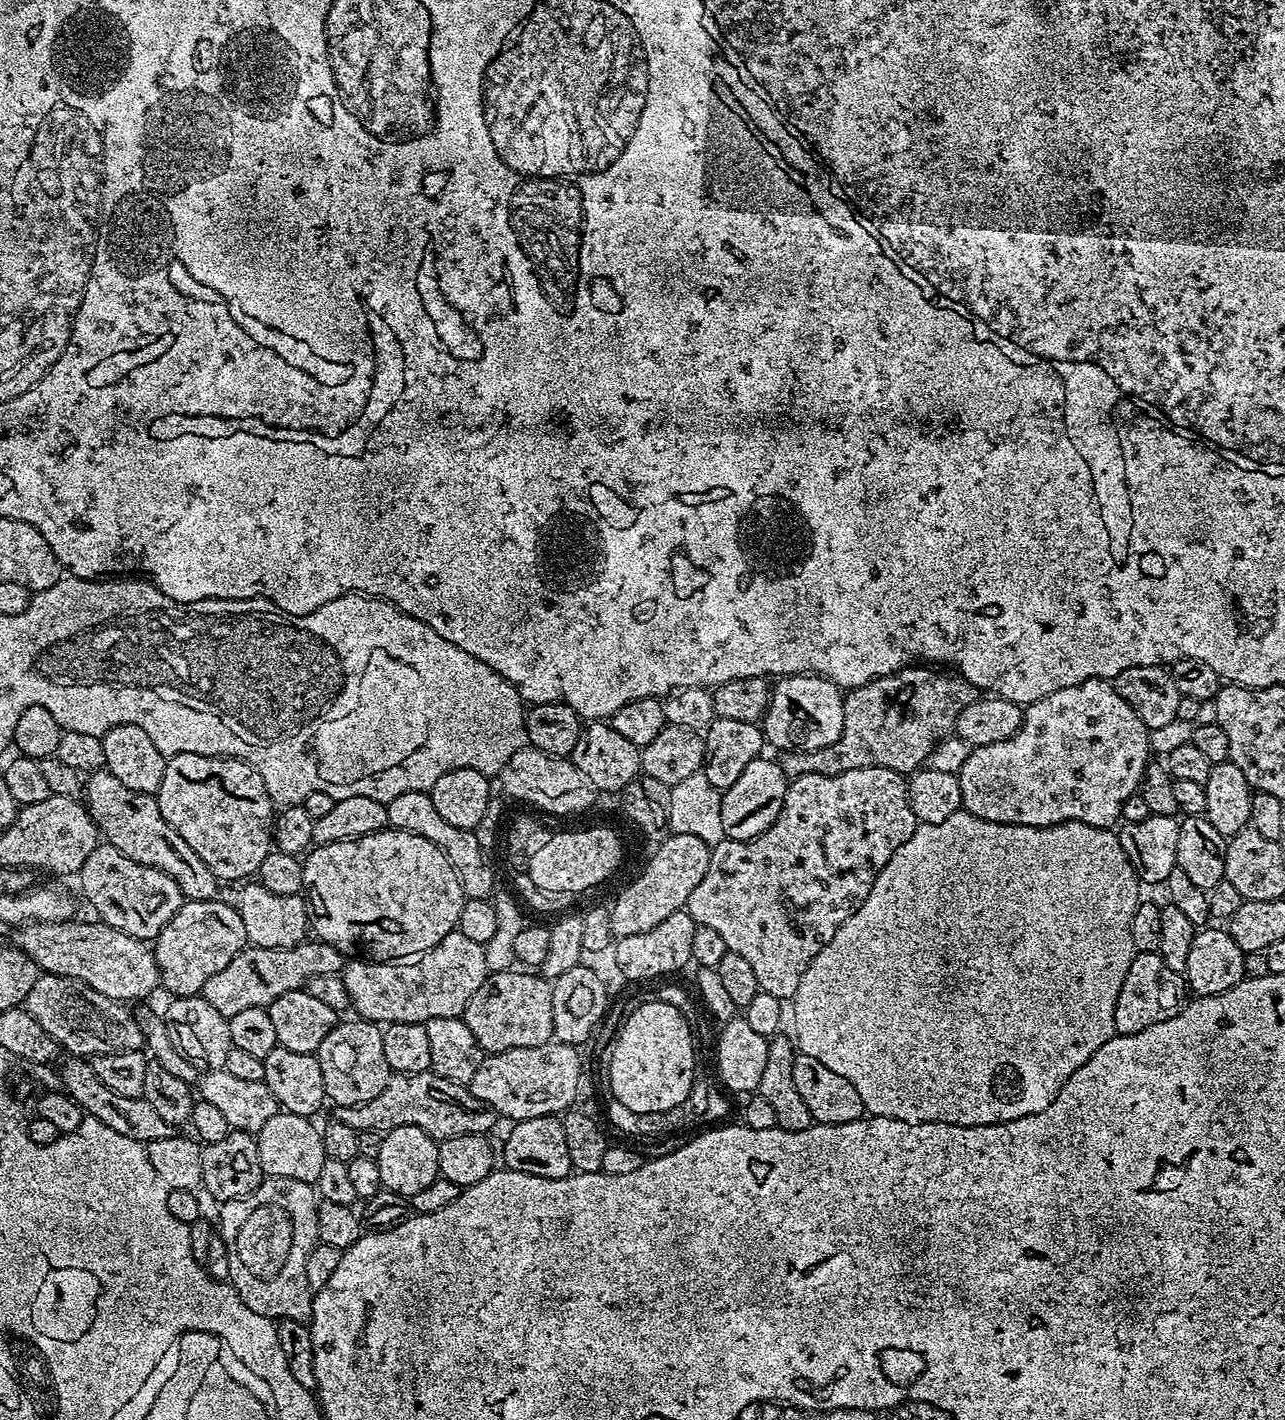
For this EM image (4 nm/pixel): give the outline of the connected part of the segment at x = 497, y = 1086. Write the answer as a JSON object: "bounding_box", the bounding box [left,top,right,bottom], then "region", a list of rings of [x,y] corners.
{"bounding_box":[466,1042,580,1122],"region":[[[559,1042],[493,1052],[481,1059],[466,1087],[508,1122],[564,1114],[580,1092],[580,1052],[575,1044]]]}

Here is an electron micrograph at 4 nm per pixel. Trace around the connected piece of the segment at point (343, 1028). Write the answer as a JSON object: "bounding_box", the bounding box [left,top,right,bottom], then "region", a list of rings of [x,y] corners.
{"bounding_box":[314,1018,394,1108],"region":[[[363,1018],[351,1019],[341,1019],[336,1028],[322,1038],[322,1046],[314,1053],[322,1066],[325,1097],[331,1103],[333,1100],[336,1108],[358,1106],[362,1102],[370,1102],[370,1098],[378,1098],[394,1074],[382,1047],[381,1025]]]}

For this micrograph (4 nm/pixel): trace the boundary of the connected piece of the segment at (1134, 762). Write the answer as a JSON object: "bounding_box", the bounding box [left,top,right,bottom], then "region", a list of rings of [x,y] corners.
{"bounding_box":[958,680,1150,828],"region":[[[1087,680],[1074,686],[1066,686],[1062,690],[1054,690],[1054,694],[1046,694],[1046,698],[1038,698],[1038,702],[1029,704],[1023,709],[1023,714],[1024,721],[1010,738],[1006,738],[1002,742],[990,742],[986,746],[972,748],[966,762],[962,763],[958,775],[963,811],[999,824],[1045,828],[1066,822],[1082,822],[1086,826],[1094,826],[1095,828],[1112,828],[1115,825],[1115,820],[1121,819],[1120,811],[1126,798],[1137,795],[1140,780],[1144,777],[1144,772],[1150,763],[1150,757],[1148,757],[1148,754],[1150,755],[1150,730],[1142,722],[1142,718],[1138,718],[1138,714],[1134,714],[1130,702],[1126,702],[1126,698],[1122,698],[1122,694],[1118,694],[1112,680]]]}

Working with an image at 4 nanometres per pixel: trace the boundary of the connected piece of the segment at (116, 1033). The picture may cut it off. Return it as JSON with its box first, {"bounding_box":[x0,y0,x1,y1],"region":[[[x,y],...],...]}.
{"bounding_box":[26,974,145,1058],"region":[[[41,974],[30,990],[26,1007],[34,1022],[38,1022],[63,1051],[65,1048],[65,1053],[73,1056],[91,1058],[96,1054],[139,1051],[145,1047],[135,1011],[127,1003],[98,994],[98,990],[86,986],[86,982]]]}

